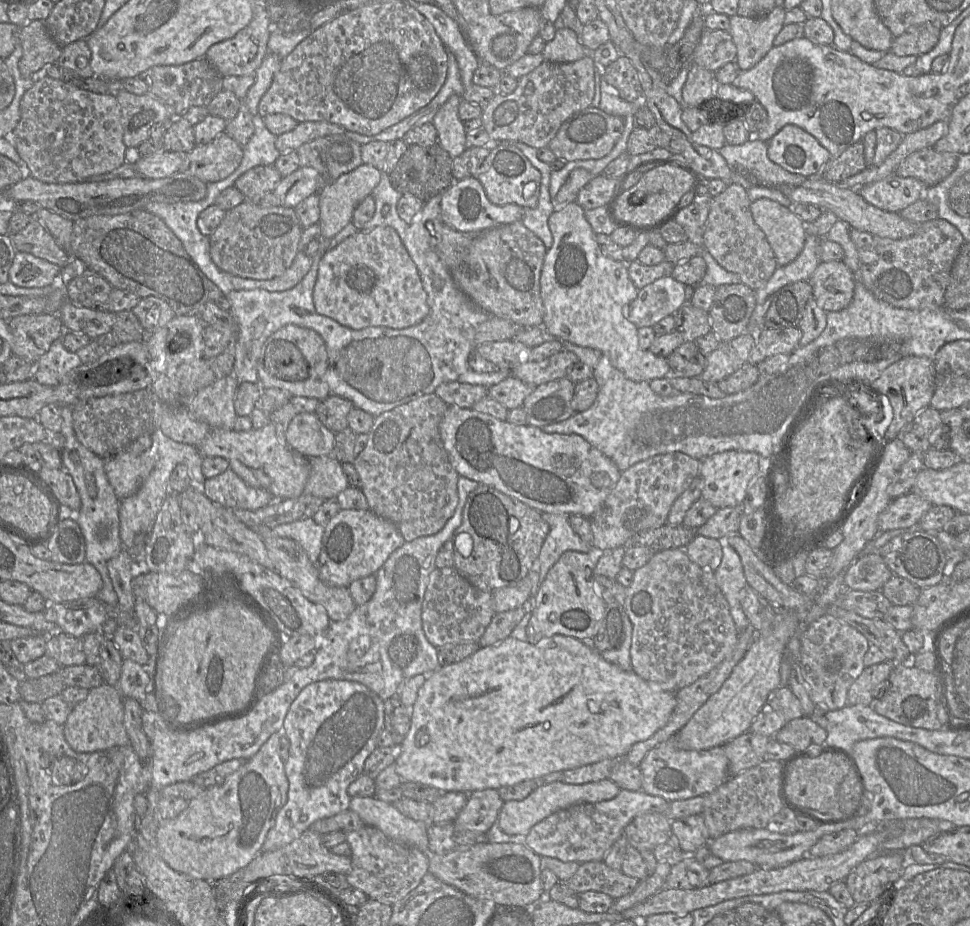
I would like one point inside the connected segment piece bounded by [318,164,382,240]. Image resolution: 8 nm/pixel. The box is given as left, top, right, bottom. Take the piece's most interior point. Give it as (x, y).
(338, 200)

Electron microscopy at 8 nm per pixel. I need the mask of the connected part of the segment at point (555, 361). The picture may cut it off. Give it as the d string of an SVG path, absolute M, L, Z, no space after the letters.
M560 351L541 361L526 361L515 366L510 374L522 382L538 385L565 377L573 364L580 361L570 351Z

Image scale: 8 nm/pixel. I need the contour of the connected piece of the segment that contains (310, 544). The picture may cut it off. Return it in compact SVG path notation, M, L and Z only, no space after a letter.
M313 518L281 524L272 530L281 538L289 538L299 543L310 561L313 564L317 563L322 547L324 527L318 525Z

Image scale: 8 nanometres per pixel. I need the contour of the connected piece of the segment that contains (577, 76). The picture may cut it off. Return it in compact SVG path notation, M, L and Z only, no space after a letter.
M590 55L571 63L543 61L532 72L518 79L515 91L508 95L495 94L481 115L482 127L492 141L521 142L536 149L548 147L561 125L573 114L591 107L595 94L595 63Z

